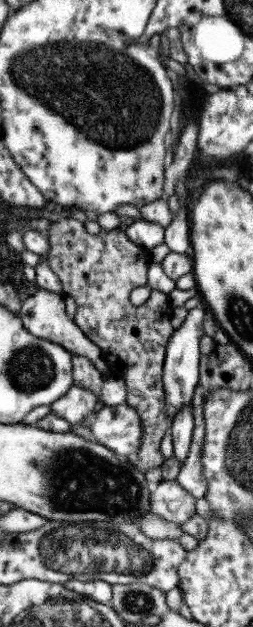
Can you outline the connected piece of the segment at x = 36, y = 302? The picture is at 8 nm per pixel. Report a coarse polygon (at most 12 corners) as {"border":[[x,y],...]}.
{"border":[[38,286],[18,309],[36,338],[91,360],[110,376],[97,346],[70,320],[60,294]]}

